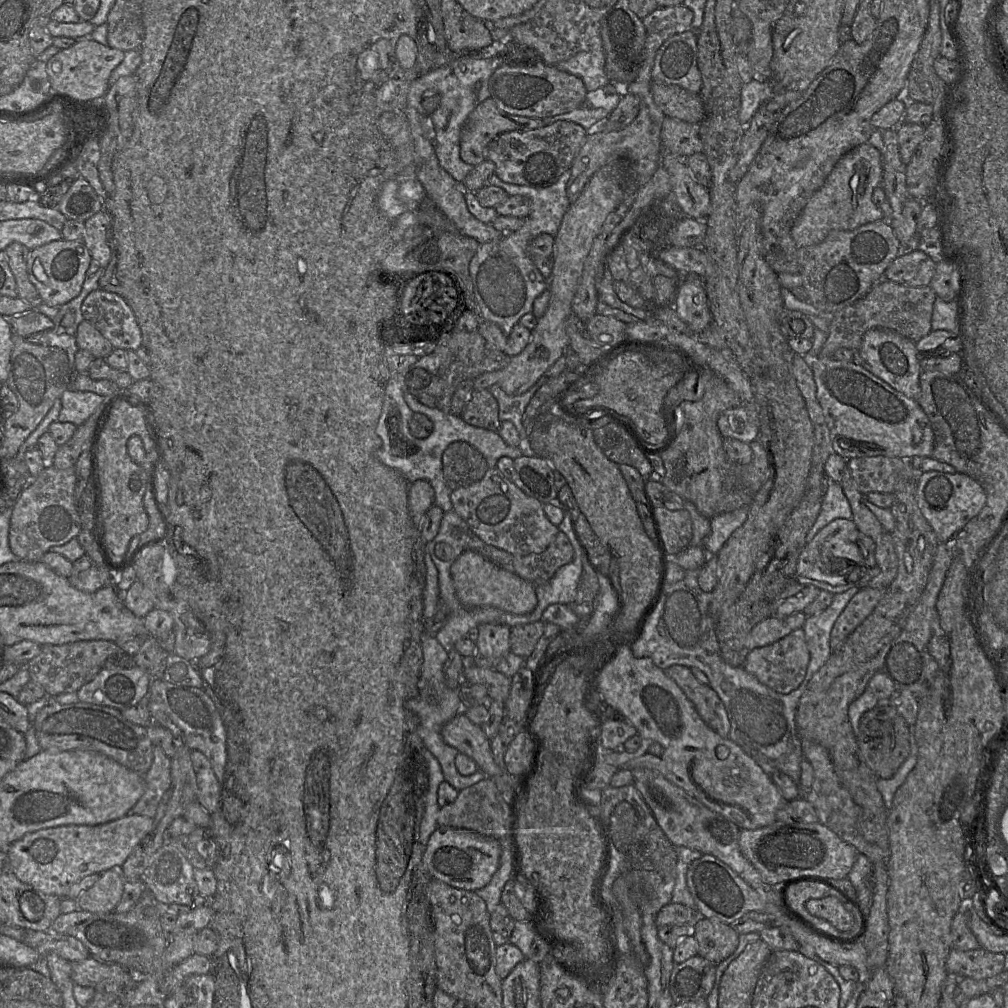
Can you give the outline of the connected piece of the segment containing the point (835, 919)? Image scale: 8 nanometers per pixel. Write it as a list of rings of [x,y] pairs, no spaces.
[[[833,896],[821,899],[809,899],[805,904],[810,914],[830,922],[837,930],[847,932],[853,929],[853,915]]]

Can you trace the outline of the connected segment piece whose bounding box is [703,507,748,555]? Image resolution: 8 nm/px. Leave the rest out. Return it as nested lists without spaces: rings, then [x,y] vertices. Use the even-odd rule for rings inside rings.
[[[748,507],[720,513],[710,519],[710,533],[704,539],[703,547],[708,555],[716,555],[731,534],[747,519]]]

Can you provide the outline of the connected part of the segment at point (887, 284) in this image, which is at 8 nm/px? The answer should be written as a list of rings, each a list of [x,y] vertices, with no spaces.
[[[882,279],[853,304],[834,312],[828,337],[819,356],[833,357],[839,348],[859,349],[864,334],[873,328],[890,329],[914,343],[932,331],[931,319],[936,294],[930,286],[910,287]]]

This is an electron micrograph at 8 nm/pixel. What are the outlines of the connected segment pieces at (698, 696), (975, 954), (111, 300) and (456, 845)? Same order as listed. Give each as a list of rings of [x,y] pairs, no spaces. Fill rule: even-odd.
[[[672,665],[664,672],[692,702],[701,719],[722,738],[729,738],[731,724],[718,694],[698,681],[687,666]]]
[[[983,948],[960,951],[951,949],[947,961],[947,973],[955,973],[976,980],[991,978],[1004,970],[1005,954]]]
[[[102,289],[90,292],[81,305],[82,316],[114,349],[137,350],[142,333],[134,313],[122,297]]]
[[[439,826],[431,835],[423,856],[430,875],[454,888],[476,891],[489,884],[499,867],[501,844],[494,838],[467,829]]]

